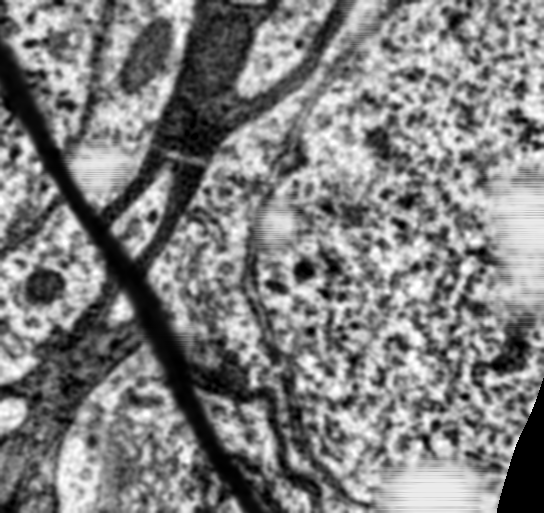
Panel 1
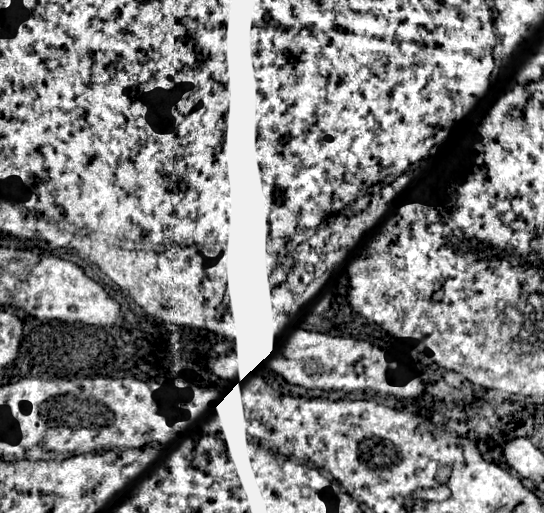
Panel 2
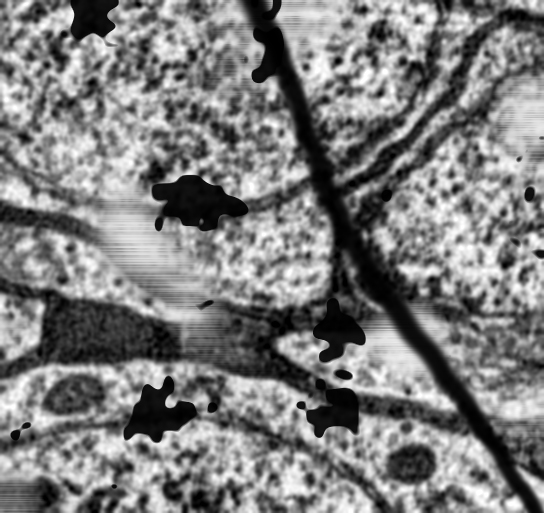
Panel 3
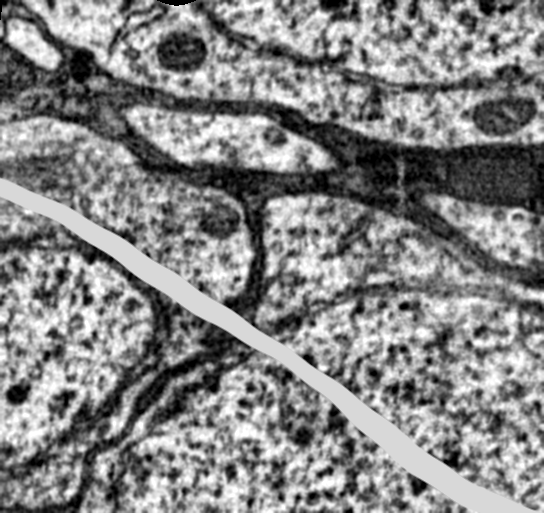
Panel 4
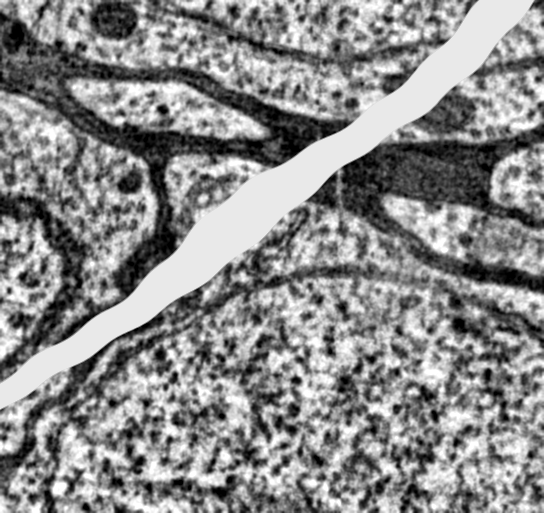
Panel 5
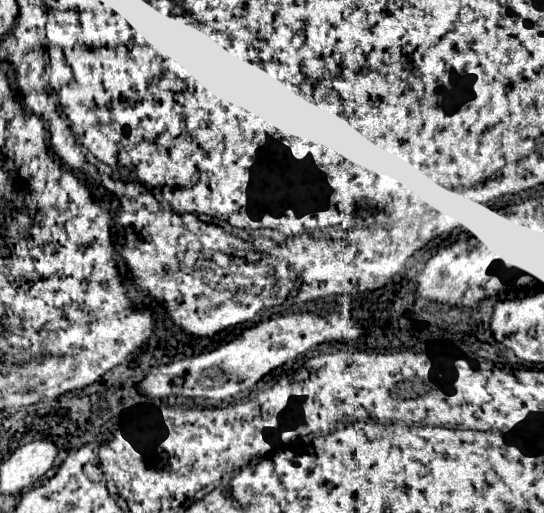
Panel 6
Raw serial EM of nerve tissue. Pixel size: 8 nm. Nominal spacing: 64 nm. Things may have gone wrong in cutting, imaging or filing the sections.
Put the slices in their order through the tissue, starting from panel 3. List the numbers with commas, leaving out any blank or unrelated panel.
3, 4, 5, 2, 1, 6

